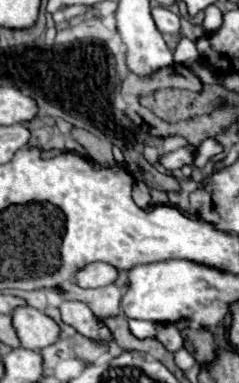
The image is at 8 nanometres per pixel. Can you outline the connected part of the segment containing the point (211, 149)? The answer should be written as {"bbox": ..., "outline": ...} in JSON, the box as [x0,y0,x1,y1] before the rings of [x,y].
{"bbox":[194,137,222,167],"outline":[[[208,137],[208,139],[204,139],[202,141],[202,145],[200,145],[200,153],[196,155],[196,163],[194,165],[198,165],[198,167],[204,167],[206,165],[206,161],[208,159],[212,159],[214,155],[218,155],[218,153],[222,153],[222,145],[220,145],[220,141],[216,139],[216,137]]]}

